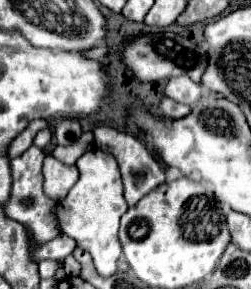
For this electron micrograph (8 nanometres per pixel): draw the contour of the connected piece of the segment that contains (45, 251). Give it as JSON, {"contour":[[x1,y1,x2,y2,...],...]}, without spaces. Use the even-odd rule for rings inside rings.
{"contour":[[66,234,56,236,54,240,42,244,40,248,36,248,32,244,32,256,34,256,36,262,38,260,62,260,68,254,72,254,74,250,76,250,76,240,70,238,70,236,66,236]]}

